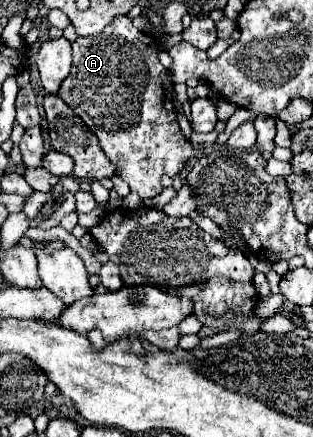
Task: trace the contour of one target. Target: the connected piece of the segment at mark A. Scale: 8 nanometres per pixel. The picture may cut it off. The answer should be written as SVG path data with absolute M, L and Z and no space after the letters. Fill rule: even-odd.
M117 16L107 28L103 28L101 34L85 38L79 36L73 42L73 68L59 88L61 100L73 108L73 112L99 138L99 146L117 168L117 176L121 176L131 186L131 192L139 194L143 200L161 194L161 176L175 176L183 168L183 162L193 156L191 144L185 140L177 124L177 112L173 106L173 82L157 58L159 52L161 46L151 34L137 30L131 18Z

